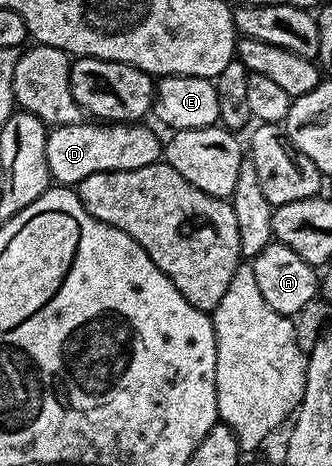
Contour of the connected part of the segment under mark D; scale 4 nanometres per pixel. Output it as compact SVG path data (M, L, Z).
M80 122L52 127L47 133L45 158L52 181L59 186L77 186L89 174L137 170L156 163L161 156L161 136L143 122L112 124L110 122Z

